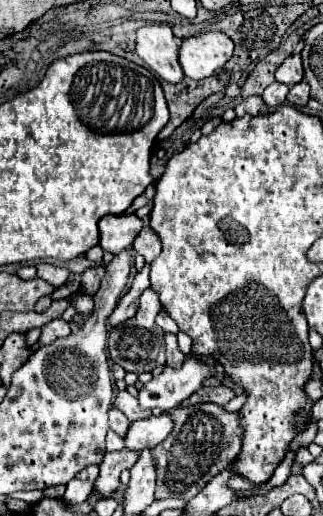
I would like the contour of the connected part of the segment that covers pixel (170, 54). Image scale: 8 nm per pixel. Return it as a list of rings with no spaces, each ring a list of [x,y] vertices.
[[[150,24],[136,30],[136,54],[166,82],[180,82],[184,72],[178,64],[178,40],[168,24]]]

